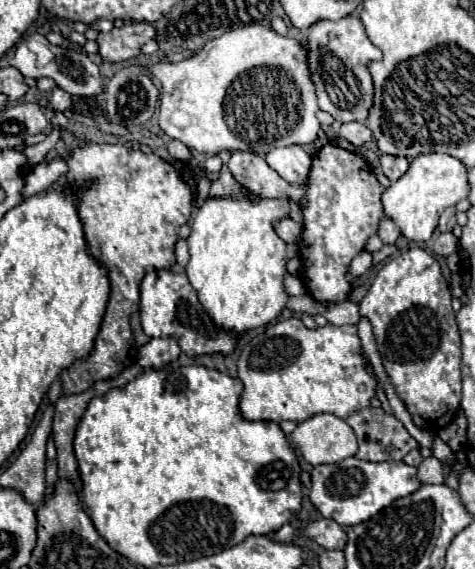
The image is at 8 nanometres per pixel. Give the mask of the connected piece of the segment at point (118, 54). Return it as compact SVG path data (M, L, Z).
M127 23L121 29L109 33L99 33L97 41L101 47L101 57L105 61L125 61L141 53L141 45L155 39L157 29L149 23Z

